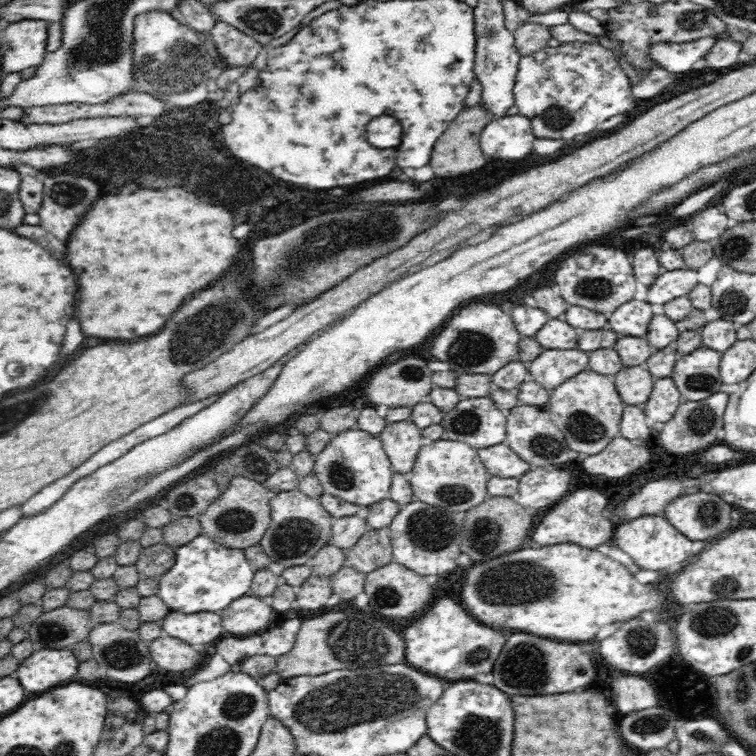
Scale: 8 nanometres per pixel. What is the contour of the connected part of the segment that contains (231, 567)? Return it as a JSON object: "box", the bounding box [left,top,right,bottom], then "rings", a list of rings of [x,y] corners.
{"box":[157,533,256,614],"rings":[[[200,533],[192,542],[174,548],[175,561],[166,574],[159,575],[159,590],[157,595],[164,601],[164,604],[172,611],[180,611],[186,614],[202,612],[216,612],[222,610],[235,601],[236,598],[244,596],[250,590],[256,565],[245,558],[244,549],[224,547],[214,542],[209,536]]]}

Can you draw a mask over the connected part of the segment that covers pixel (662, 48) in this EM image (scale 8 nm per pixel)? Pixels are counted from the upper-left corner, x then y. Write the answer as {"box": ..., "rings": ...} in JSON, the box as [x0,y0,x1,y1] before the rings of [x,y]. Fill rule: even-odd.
{"box":[651,30,734,73],"rings":[[[724,30],[722,34],[705,36],[687,43],[658,43],[651,46],[651,58],[662,68],[673,73],[686,73],[700,66],[710,49],[719,40],[730,39],[734,30]]]}

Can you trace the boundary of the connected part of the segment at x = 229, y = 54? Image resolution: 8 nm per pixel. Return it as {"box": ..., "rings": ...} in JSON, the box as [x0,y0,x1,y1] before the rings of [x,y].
{"box":[209,21,263,67],"rings":[[[217,21],[214,28],[209,32],[209,38],[214,40],[216,51],[226,59],[230,67],[252,67],[256,55],[263,48],[254,38],[222,21]]]}

